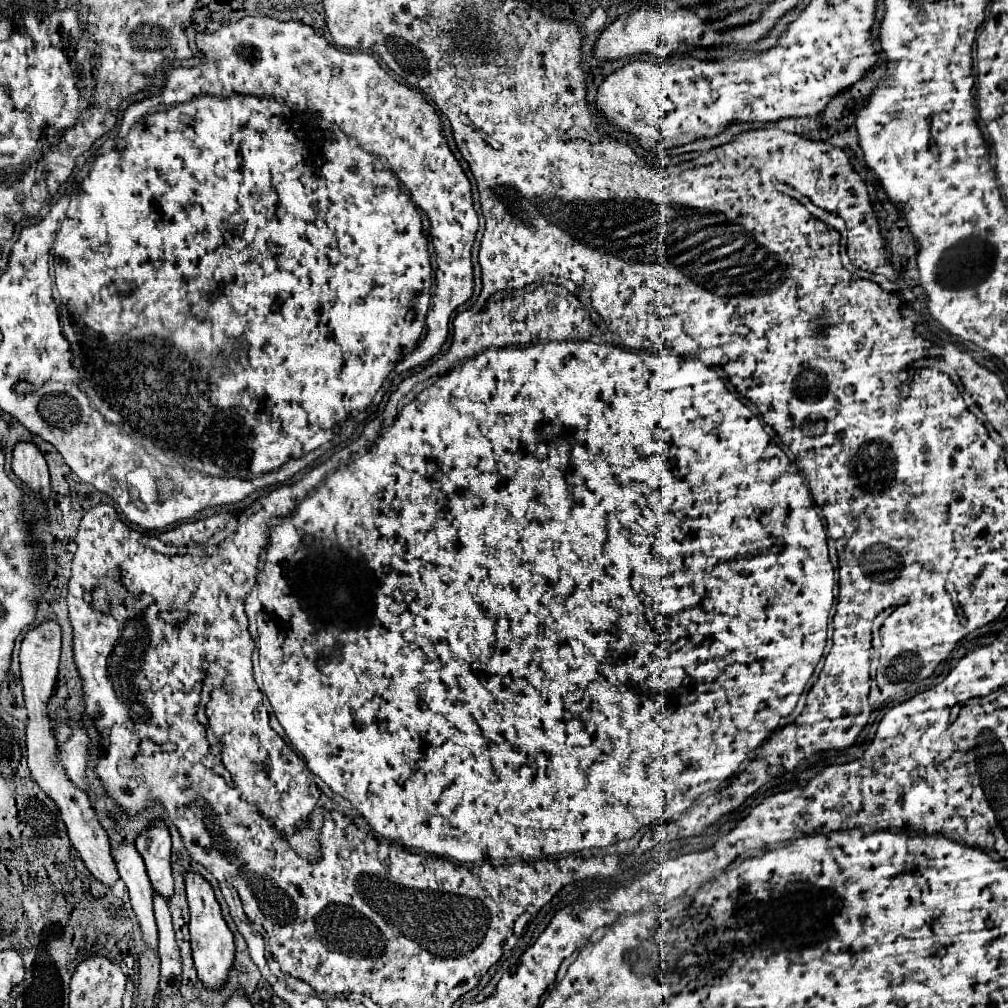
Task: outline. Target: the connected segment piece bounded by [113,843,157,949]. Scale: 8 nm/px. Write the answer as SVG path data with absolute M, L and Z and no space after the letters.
M121 843L113 849L113 859L117 863L119 875L127 885L131 907L137 915L143 941L149 949L157 949L157 923L153 917L153 887L145 871L143 857L137 853L135 845Z

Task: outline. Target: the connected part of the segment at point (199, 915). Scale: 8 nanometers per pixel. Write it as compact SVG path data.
M187 873L185 875L185 889L187 889L187 901L191 909L191 921L189 921L189 931L191 931L191 947L193 947L193 961L197 975L203 983L205 989L221 989L229 977L229 971L233 967L235 959L235 943L233 943L233 933L229 931L221 907L215 899L215 893L211 885L199 875L199 873Z

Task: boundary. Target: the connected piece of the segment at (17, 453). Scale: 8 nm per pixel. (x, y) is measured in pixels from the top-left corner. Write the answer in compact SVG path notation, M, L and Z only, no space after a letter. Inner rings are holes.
M19 441L13 449L13 473L29 485L29 489L35 489L35 493L43 493L43 499L49 497L49 471L45 457L41 455L39 447L31 441Z

